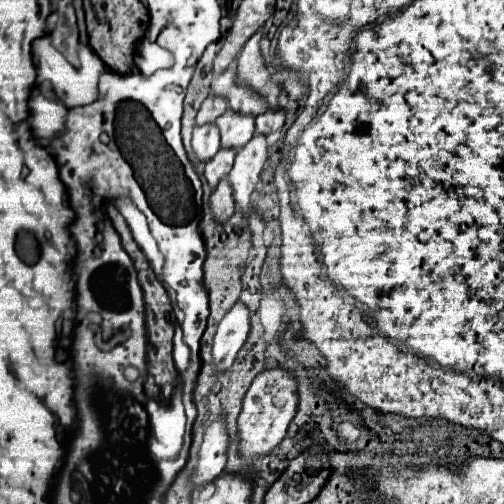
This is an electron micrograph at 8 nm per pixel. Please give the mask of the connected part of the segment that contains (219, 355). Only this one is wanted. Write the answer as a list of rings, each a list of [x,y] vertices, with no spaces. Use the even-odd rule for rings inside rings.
[[[237,300],[235,306],[223,316],[223,320],[217,326],[213,342],[213,360],[219,372],[233,364],[237,352],[247,340],[247,334],[249,334],[249,308],[241,300]]]

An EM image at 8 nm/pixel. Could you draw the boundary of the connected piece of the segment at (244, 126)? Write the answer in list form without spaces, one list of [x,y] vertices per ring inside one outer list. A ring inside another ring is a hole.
[[[225,112],[217,118],[217,126],[221,130],[221,146],[243,148],[255,134],[255,118],[253,116],[237,116],[237,112]]]

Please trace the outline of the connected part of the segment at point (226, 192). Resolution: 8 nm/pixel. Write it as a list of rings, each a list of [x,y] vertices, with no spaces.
[[[219,180],[217,188],[211,194],[211,210],[215,220],[229,220],[235,212],[233,208],[233,190],[229,188],[229,180]]]

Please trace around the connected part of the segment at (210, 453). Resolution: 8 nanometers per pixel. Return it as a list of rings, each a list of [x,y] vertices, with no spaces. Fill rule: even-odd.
[[[221,414],[219,418],[215,418],[211,422],[211,426],[205,430],[203,440],[205,442],[201,444],[197,472],[191,476],[193,486],[213,482],[225,470],[227,450],[229,450],[229,434],[227,434],[227,426],[225,426],[225,414]]]

